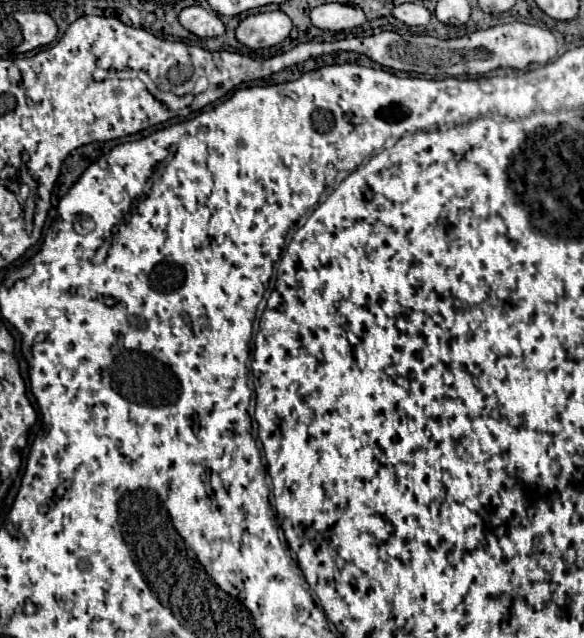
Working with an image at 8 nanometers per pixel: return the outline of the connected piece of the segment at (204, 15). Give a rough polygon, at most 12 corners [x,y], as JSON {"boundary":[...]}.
{"boundary":[[186,7],[180,23],[198,37],[224,35],[218,13]]}

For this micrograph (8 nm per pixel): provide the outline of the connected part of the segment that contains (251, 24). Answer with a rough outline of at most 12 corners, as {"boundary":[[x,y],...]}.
{"boundary":[[282,11],[240,21],[236,39],[248,49],[282,43],[292,21]]}

